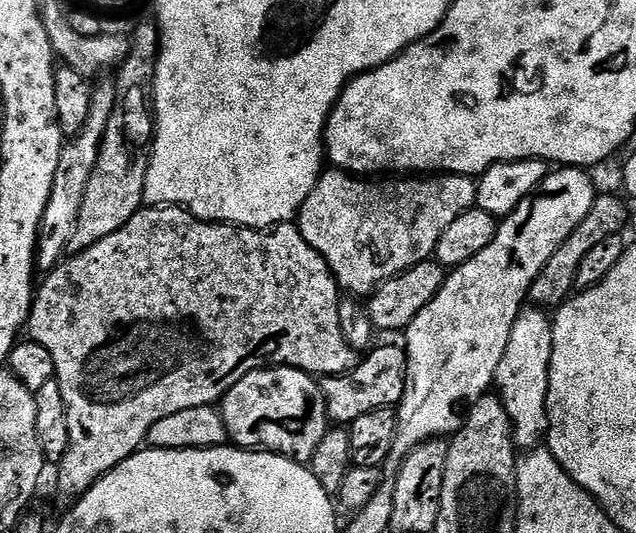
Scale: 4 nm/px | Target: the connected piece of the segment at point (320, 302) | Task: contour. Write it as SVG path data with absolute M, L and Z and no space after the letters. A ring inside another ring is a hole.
M175 205L164 207L142 207L137 210L127 223L115 235L107 235L107 239L99 239L95 247L87 247L87 251L66 256L56 269L44 274L45 282L36 286L33 295L33 306L29 312L27 326L28 340L39 343L39 347L47 347L51 359L55 359L55 380L63 391L63 403L67 403L67 435L69 446L67 455L59 462L61 469L57 473L57 489L65 497L79 499L103 476L110 473L119 463L123 463L132 453L138 452L146 444L151 427L159 423L159 419L167 419L167 415L175 415L178 411L187 411L191 407L217 405L221 396L243 375L256 369L284 367L301 369L318 378L342 377L350 373L359 360L358 350L353 349L343 339L343 327L339 327L339 286L328 263L303 239L296 224L286 223L274 225L272 229L243 229L236 225L222 225L200 221L188 209Z

